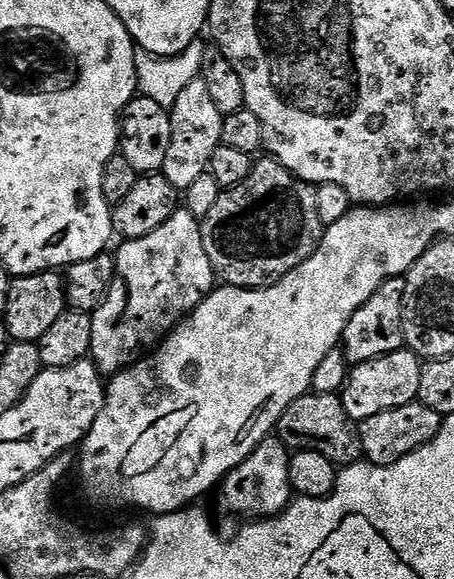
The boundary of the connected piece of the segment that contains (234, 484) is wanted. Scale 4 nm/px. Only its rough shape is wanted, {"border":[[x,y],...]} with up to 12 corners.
{"border":[[266,436],[218,485],[243,518],[278,516],[293,499],[291,458]]}

